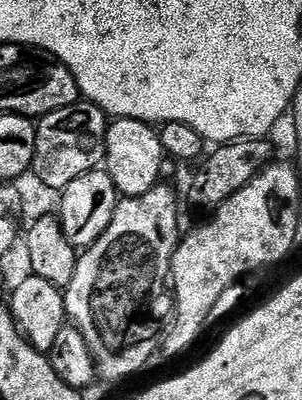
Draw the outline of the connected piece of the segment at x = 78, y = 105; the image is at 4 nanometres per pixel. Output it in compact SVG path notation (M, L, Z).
M79 101L41 116L36 126L36 149L32 170L45 184L61 193L76 177L95 170L106 157L108 116L95 105Z

